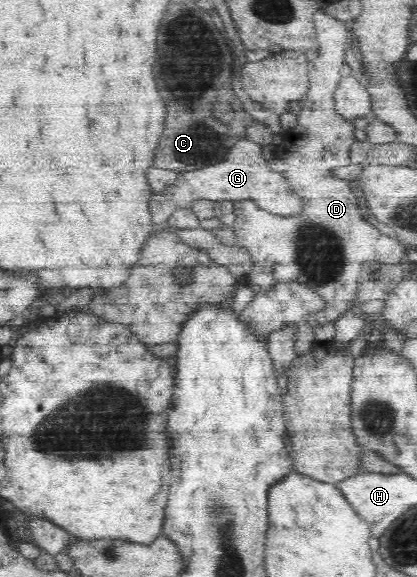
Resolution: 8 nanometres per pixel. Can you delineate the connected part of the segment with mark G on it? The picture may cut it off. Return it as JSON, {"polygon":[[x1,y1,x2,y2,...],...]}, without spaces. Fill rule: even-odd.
{"polygon":[[247,136,231,146,229,152,226,152,225,160,199,170,179,172,171,186,157,193,153,192,148,203,150,223,156,228,166,227,175,210,189,208,189,204,199,198,211,202,250,199,270,216,290,216,302,208,301,200,298,200,297,195,290,190,287,179,267,166,267,161,263,157,263,145,257,144]]}

